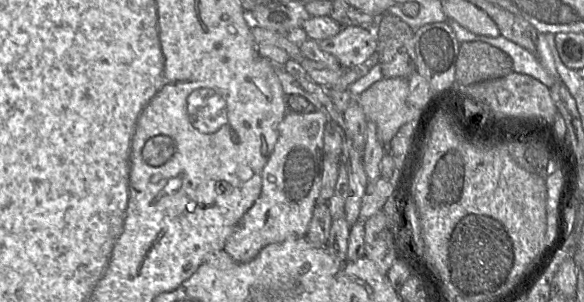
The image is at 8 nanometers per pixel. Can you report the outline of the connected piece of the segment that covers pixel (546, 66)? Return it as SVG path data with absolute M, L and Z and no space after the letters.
M448 20L448 24L453 29L459 43L481 41L497 47L508 54L512 59L513 71L515 73L529 75L548 88L560 80L545 34L539 33L537 51L536 54L532 54L502 35L498 37L476 35L454 20Z

